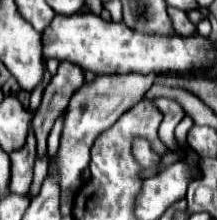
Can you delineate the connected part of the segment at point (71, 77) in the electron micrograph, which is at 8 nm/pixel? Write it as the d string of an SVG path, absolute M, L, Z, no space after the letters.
M69 61L59 63L57 75L43 91L39 109L33 115L33 133L37 139L37 157L47 157L47 135L55 119L67 109L71 95L85 83L83 69Z

